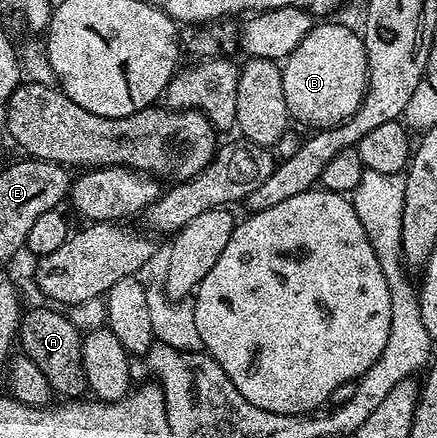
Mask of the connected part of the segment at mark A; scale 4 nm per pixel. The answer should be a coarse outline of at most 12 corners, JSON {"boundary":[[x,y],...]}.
{"boundary":[[28,308],[17,341],[60,398],[88,392],[81,329]]}

